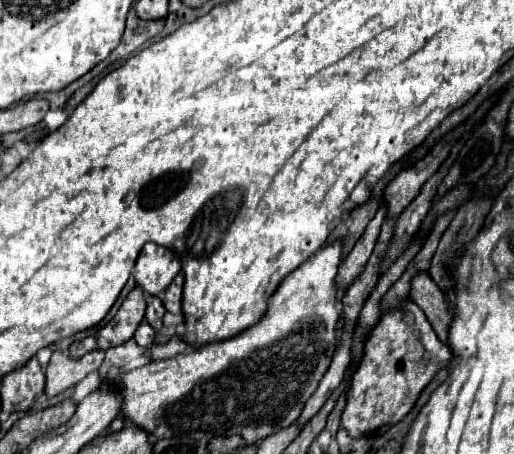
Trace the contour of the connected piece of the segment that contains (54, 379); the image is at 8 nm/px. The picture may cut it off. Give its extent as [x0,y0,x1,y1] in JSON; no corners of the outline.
[45,351,105,397]

